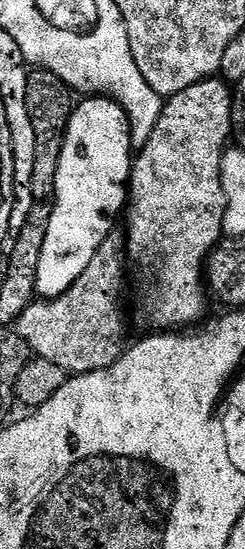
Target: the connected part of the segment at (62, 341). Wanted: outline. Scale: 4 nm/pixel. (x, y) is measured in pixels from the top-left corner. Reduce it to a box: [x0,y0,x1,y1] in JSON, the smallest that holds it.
[17,230,129,376]

